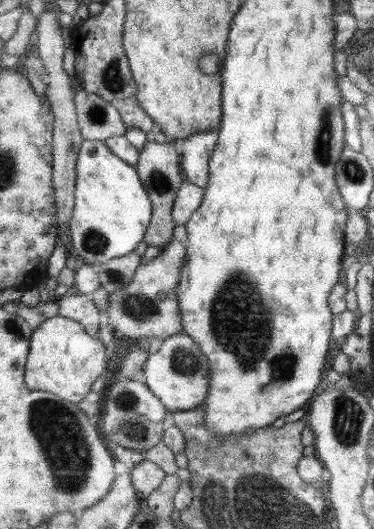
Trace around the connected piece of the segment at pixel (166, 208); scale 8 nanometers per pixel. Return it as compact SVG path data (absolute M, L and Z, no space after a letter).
M170 140L164 143L148 142L143 150L140 150L135 170L137 170L143 188L147 191L152 202L152 217L142 242L145 242L147 247L157 247L162 250L174 238L176 224L172 219L172 208L177 191L183 181L180 155L177 154Z

